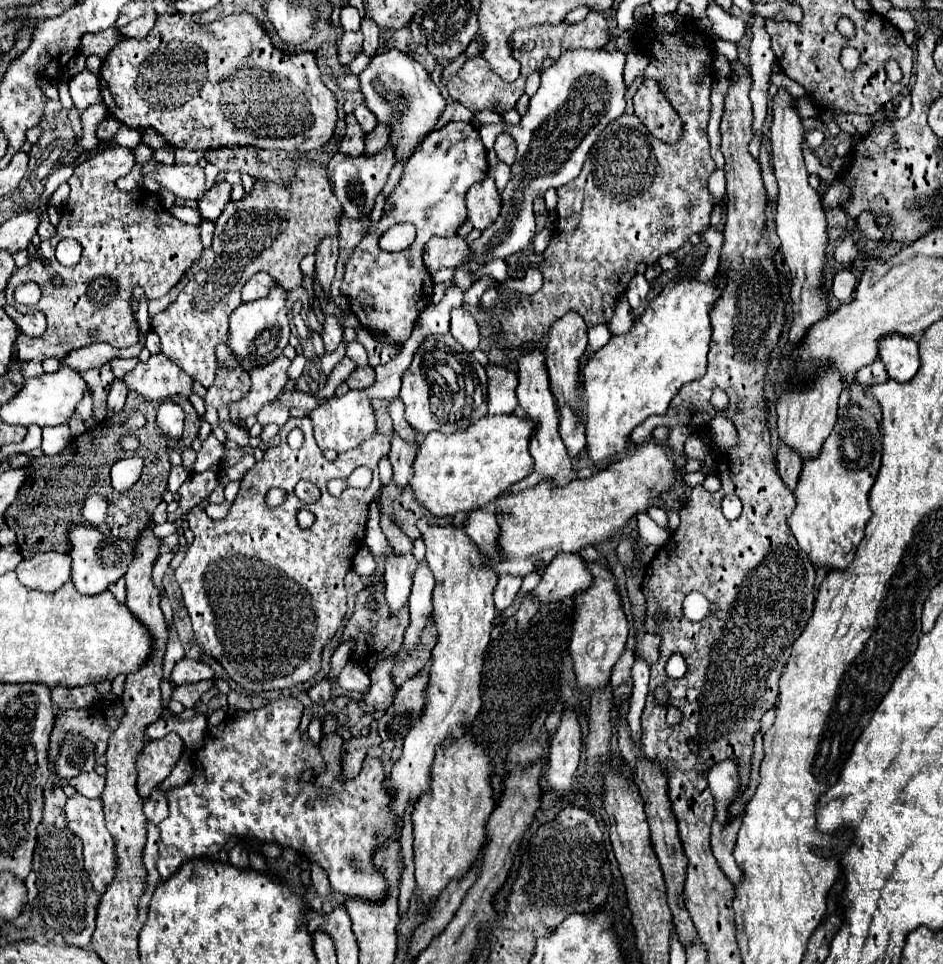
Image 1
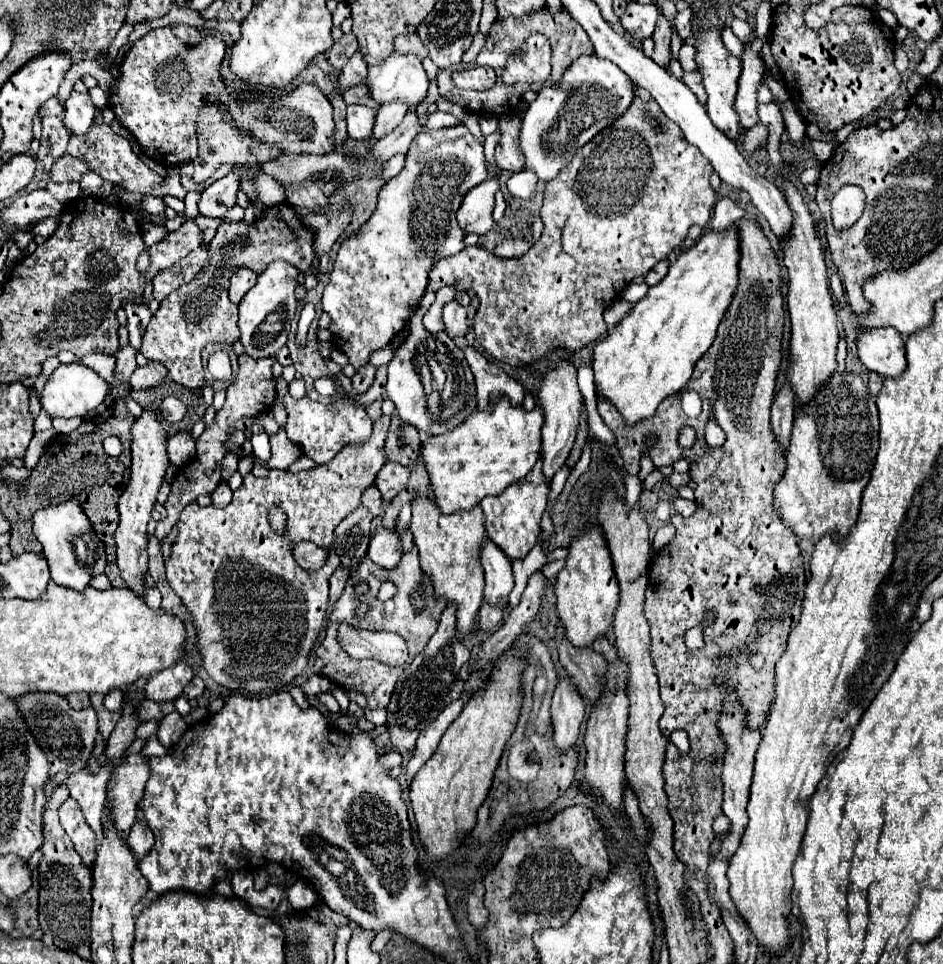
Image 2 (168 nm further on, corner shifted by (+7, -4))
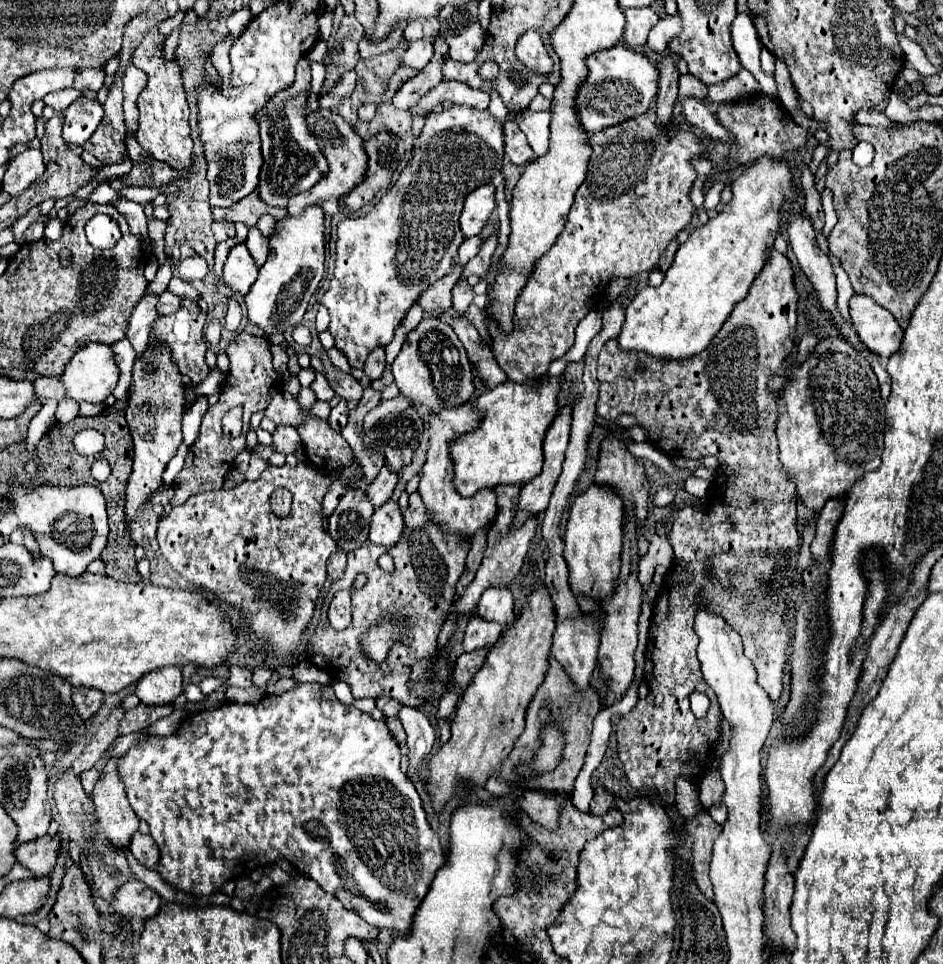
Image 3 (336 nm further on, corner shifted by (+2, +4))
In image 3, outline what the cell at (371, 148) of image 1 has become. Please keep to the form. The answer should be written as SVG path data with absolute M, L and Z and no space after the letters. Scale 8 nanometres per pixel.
M438 35L434 39L434 57L432 57L432 61L414 79L406 81L400 87L400 91L394 95L392 103L398 109L414 107L420 97L424 97L432 87L436 87L442 81L442 65L444 65L446 59L448 59L448 45L446 45L446 39L442 35Z

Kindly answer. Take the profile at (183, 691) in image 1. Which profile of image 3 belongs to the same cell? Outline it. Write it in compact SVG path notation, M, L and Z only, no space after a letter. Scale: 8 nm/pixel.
M138 705L130 711L124 713L124 719L120 721L120 729L118 733L120 735L128 735L128 733L136 733L136 731L142 731L146 729L148 725L152 725L154 721L166 717L172 713L172 705L160 705L160 707L146 707L146 705Z

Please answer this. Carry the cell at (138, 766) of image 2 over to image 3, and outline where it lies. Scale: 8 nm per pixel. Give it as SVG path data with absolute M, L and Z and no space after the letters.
M116 759L104 765L92 791L92 801L96 807L98 837L120 851L128 849L132 835L138 831L138 817L130 809L126 789L116 771Z

